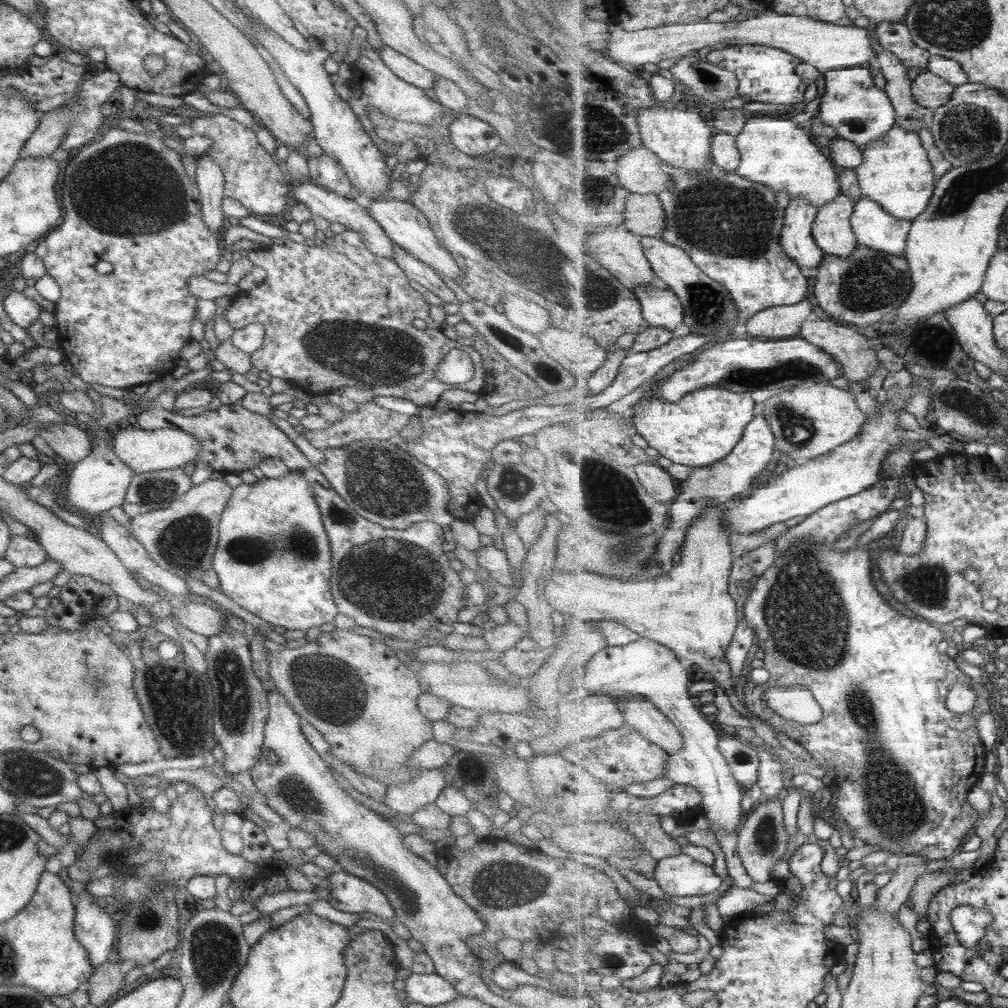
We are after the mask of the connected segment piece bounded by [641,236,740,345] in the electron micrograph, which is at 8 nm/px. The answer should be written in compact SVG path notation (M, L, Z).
M660 236L642 237L641 241L644 253L660 282L675 292L682 301L685 308L685 325L689 327L690 333L711 337L711 345L731 340L733 328L740 324L740 313L735 302L731 300L731 294L727 287L722 282L717 282L705 274L682 247L675 246L674 243L669 243Z

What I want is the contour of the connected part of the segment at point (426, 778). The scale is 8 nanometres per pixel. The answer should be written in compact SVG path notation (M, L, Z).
M442 769L421 770L407 783L384 789L383 805L399 815L410 816L417 809L434 803L439 792L447 786Z

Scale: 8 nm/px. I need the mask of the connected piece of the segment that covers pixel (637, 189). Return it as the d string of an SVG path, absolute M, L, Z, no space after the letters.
M645 145L622 154L615 163L619 182L631 193L658 194L674 185L664 160Z

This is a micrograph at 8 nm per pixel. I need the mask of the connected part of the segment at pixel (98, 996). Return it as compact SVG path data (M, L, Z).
M111 957L94 967L87 980L90 1004L95 1007L101 1006L105 1000L109 1000L117 990L124 986L124 974L120 965L119 960Z

